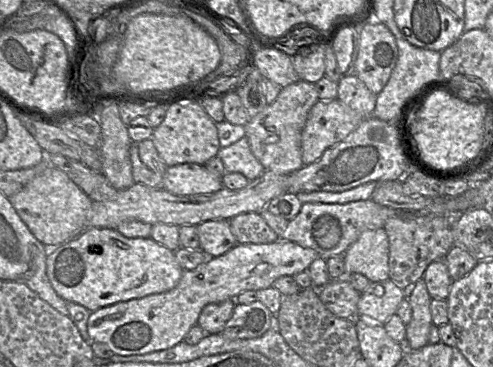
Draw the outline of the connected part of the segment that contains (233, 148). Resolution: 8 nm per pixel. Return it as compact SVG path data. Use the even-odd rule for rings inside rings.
M246 136L228 147L220 147L217 157L224 164L225 172L238 172L249 181L258 178L265 168L253 155Z

